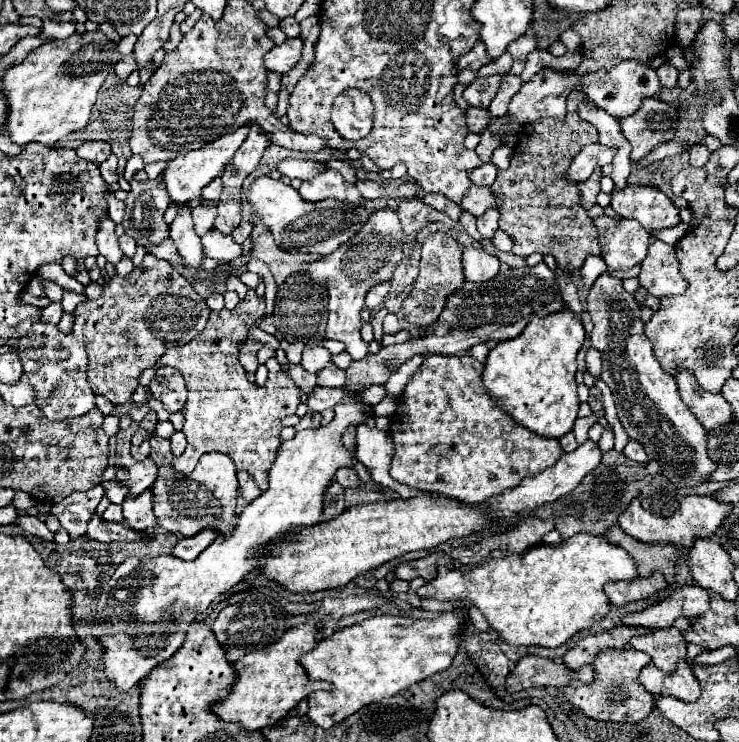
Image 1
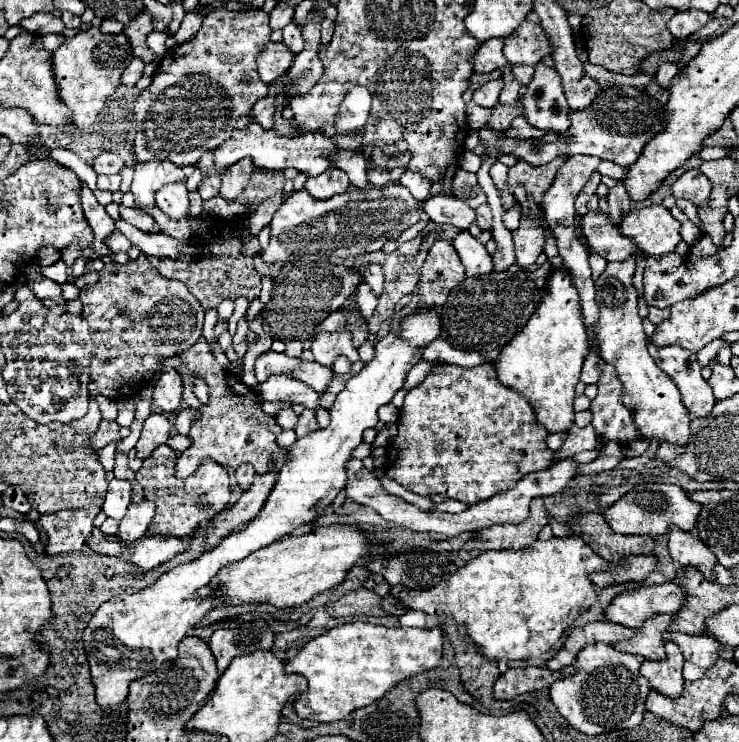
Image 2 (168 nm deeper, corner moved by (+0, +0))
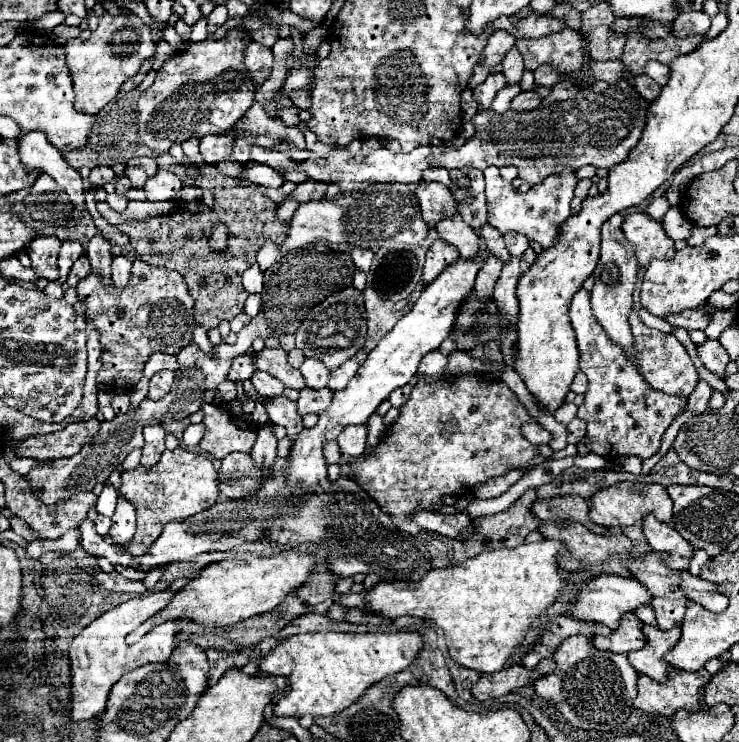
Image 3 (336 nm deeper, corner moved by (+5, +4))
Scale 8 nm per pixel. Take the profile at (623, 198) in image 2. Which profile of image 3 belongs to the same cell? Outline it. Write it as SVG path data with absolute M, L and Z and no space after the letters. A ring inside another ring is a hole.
M614 215L602 225L600 261L598 261L598 267L592 275L594 277L594 289L592 289L590 297L592 297L594 317L604 327L608 337L614 343L618 343L624 349L624 353L630 357L630 361L634 363L634 357L632 357L634 347L632 347L632 333L630 333L630 325L628 325L628 313L632 311L632 291L634 291L634 283L636 283L638 263L636 263L634 247L624 237L620 225L622 225L622 215Z

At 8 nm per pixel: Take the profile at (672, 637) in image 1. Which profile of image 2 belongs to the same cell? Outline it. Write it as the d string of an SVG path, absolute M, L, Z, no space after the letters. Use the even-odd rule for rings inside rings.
M657 615L653 619L647 619L641 629L635 631L635 637L615 643L619 651L625 653L637 653L651 661L663 661L665 659L665 639L663 633L673 623L673 615Z

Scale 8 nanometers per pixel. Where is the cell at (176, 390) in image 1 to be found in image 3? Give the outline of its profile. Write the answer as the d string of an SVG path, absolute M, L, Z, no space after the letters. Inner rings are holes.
M160 371L150 379L150 393L148 399L162 399L174 381L174 371Z

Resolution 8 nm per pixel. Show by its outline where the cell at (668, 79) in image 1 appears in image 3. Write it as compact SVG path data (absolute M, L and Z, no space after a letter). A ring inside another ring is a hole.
M648 61L646 67L644 67L644 73L646 73L648 77L652 77L658 85L666 85L668 79L670 79L670 69L668 69L668 65L664 65L664 63L660 63L660 61Z

